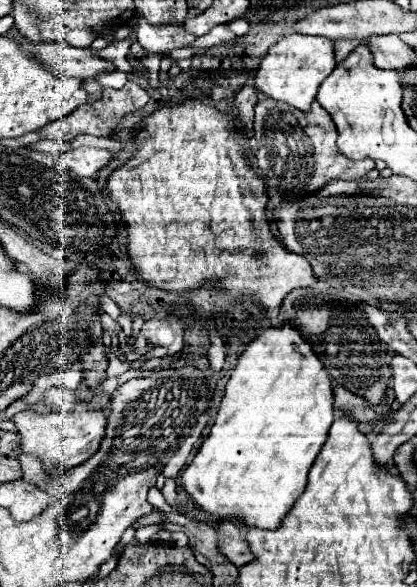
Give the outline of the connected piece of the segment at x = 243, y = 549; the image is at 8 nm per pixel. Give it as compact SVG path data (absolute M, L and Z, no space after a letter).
M223 521L223 525L217 525L217 535L219 535L219 543L217 543L219 551L225 553L237 567L243 567L253 561L249 543L239 533L239 527L235 523Z

